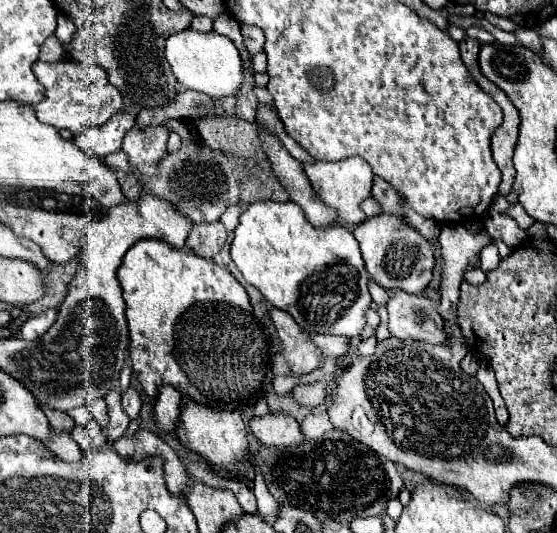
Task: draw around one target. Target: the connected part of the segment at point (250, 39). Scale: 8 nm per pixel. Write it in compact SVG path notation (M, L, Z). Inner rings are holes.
M242 26L242 36L244 36L244 44L252 56L264 52L264 32L260 28Z

